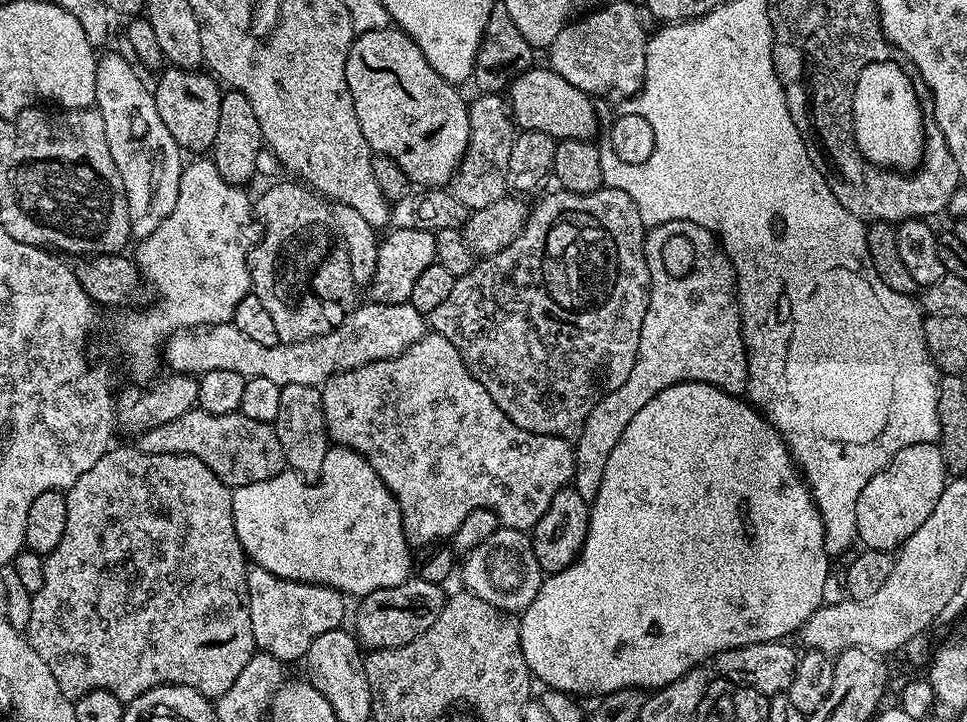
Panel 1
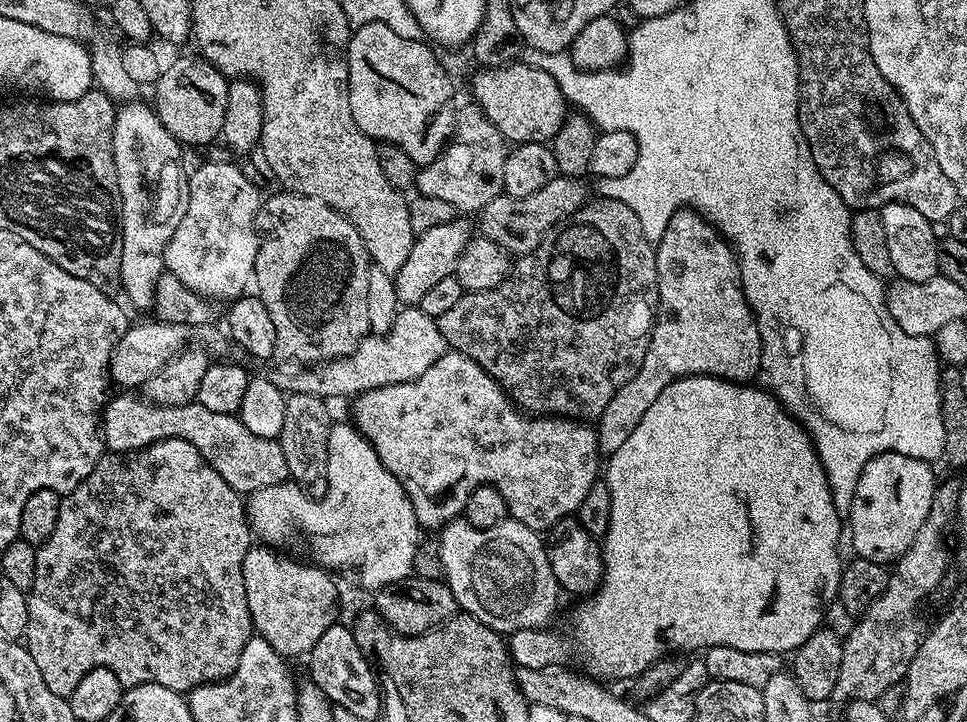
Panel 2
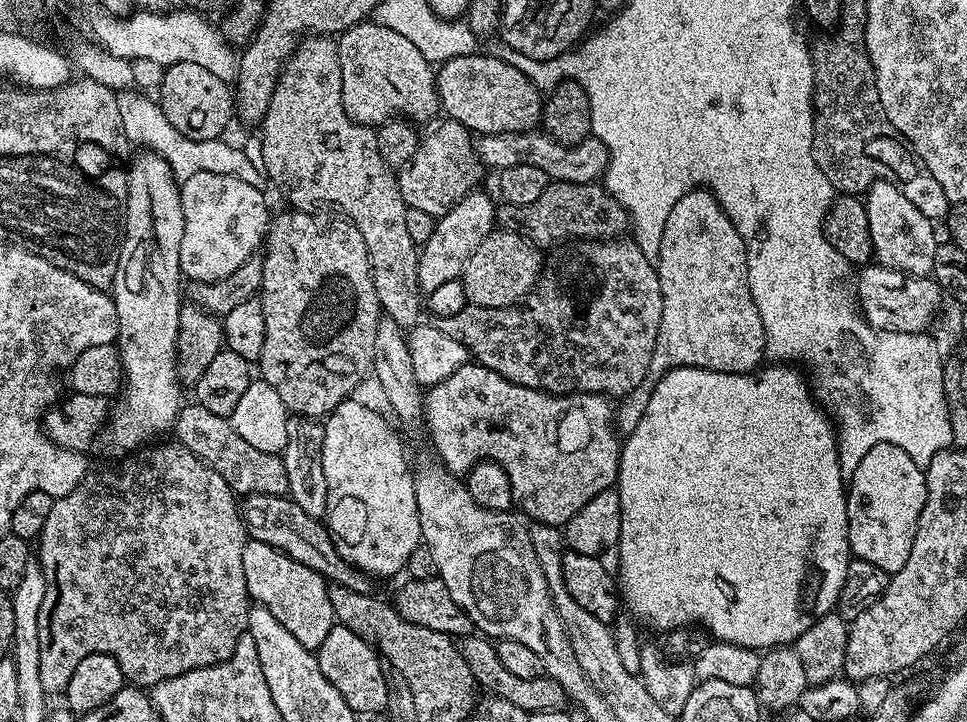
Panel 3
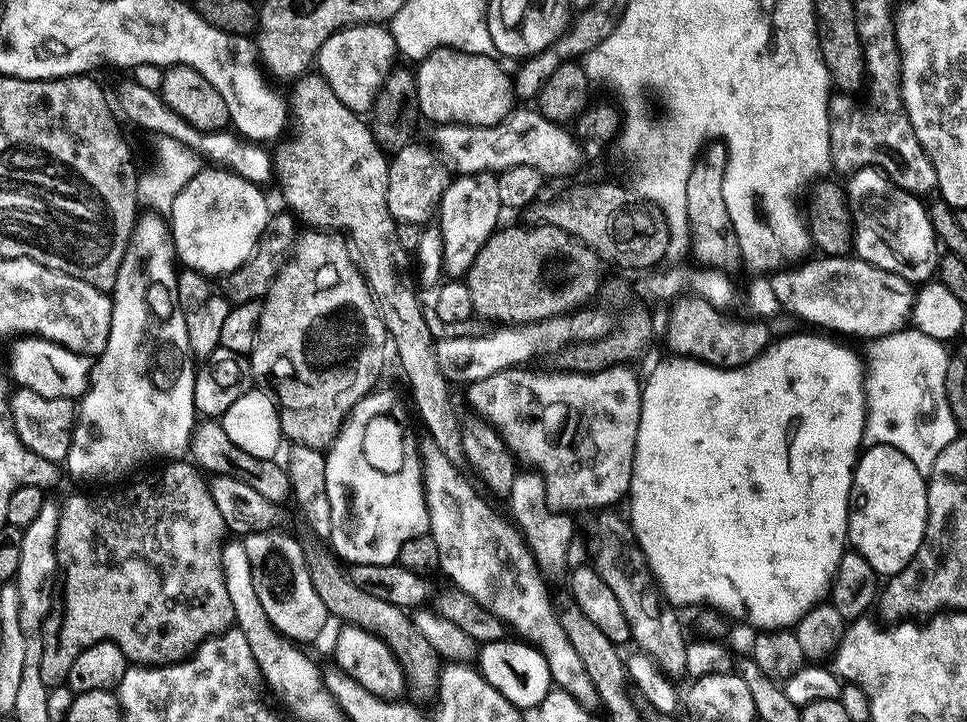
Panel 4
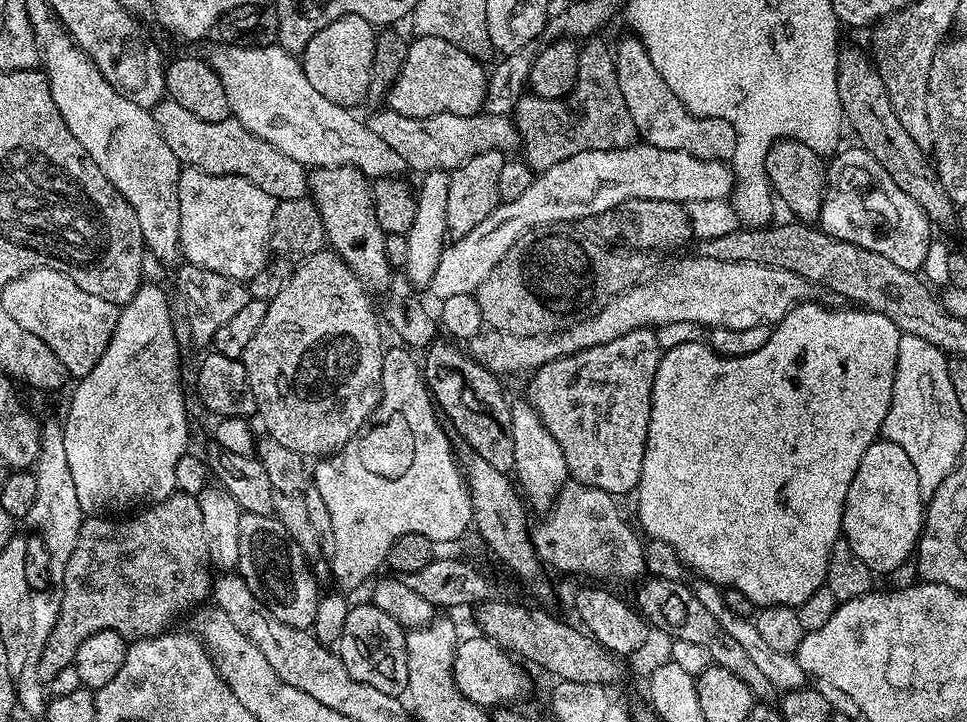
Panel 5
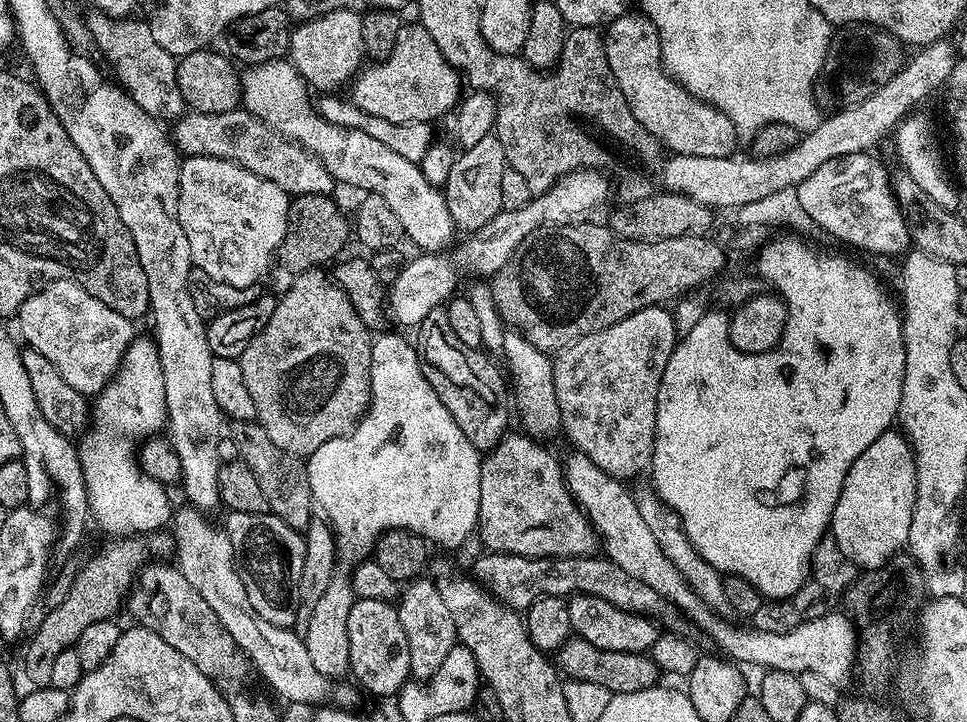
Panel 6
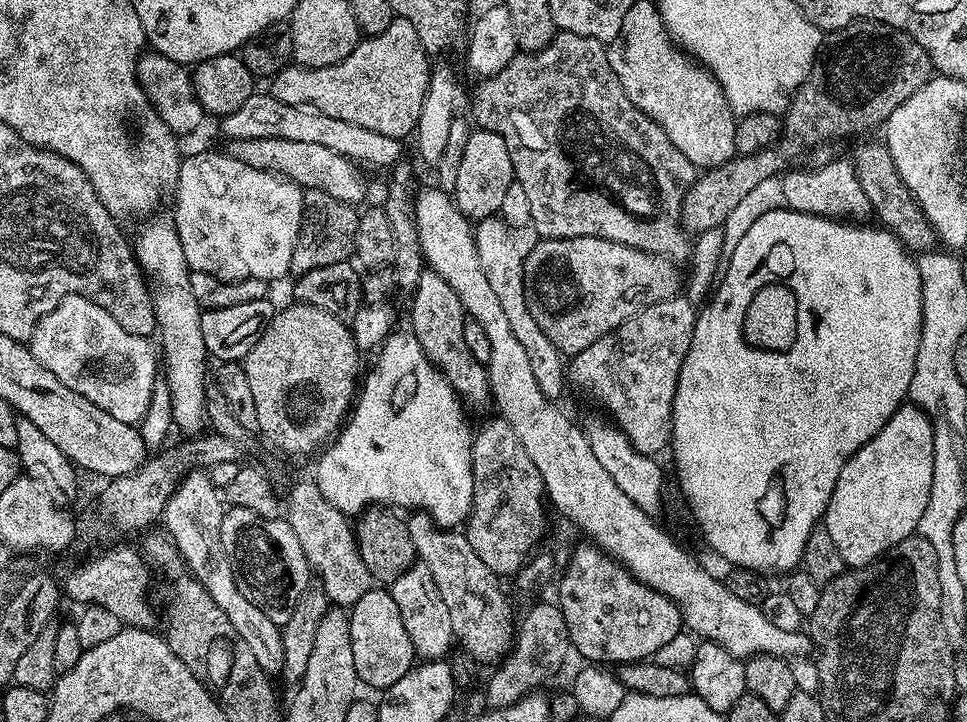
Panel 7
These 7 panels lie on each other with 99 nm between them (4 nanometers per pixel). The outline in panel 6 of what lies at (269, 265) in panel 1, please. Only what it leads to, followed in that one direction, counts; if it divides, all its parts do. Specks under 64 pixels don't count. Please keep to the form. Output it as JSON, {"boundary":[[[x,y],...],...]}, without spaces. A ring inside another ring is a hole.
{"boundary":[[[313,270],[294,278],[290,290],[276,301],[270,322],[246,346],[240,357],[242,379],[254,401],[256,420],[270,434],[270,442],[292,456],[306,458],[322,442],[346,436],[364,417],[372,400],[370,358],[374,336],[363,324],[344,291],[324,270]]]}

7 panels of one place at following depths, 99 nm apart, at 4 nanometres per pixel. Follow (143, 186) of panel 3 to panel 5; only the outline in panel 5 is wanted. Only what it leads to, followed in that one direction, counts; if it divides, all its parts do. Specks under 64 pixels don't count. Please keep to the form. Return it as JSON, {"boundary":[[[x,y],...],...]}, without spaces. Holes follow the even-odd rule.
{"boundary":[[[149,282],[141,283],[139,290],[134,294],[134,298],[130,303],[123,305],[119,309],[118,315],[116,316],[116,329],[114,330],[114,334],[110,338],[110,342],[106,346],[106,350],[102,354],[102,358],[99,362],[94,366],[94,370],[90,370],[90,374],[86,374],[85,376],[79,377],[78,383],[80,384],[76,388],[76,393],[72,396],[72,401],[68,404],[68,417],[65,420],[62,420],[62,427],[64,429],[64,441],[66,442],[66,459],[70,461],[70,475],[74,478],[74,490],[78,493],[78,506],[80,507],[81,513],[84,514],[108,514],[111,508],[132,508],[128,510],[136,510],[141,506],[147,505],[149,502],[157,504],[158,502],[162,502],[168,496],[172,495],[172,493],[177,489],[176,480],[175,480],[175,466],[176,463],[179,462],[179,459],[185,456],[185,454],[189,451],[188,448],[188,412],[184,409],[184,388],[180,385],[180,344],[176,341],[176,328],[172,325],[172,308],[168,305],[168,296],[163,292],[162,289],[159,288],[156,284],[148,284]]]}

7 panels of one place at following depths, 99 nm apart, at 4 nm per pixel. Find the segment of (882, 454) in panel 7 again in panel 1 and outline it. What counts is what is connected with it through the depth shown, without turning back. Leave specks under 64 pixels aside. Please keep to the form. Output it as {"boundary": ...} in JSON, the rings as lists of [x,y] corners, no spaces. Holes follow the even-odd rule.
{"boundary":[[[915,444],[898,450],[885,468],[873,471],[870,482],[858,494],[858,526],[856,534],[865,549],[892,552],[930,518],[946,483],[943,454],[936,444]]]}

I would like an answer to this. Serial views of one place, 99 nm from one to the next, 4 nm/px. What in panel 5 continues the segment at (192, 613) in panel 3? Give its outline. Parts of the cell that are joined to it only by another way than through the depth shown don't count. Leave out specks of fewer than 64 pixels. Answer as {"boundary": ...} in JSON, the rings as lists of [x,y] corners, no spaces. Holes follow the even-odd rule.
{"boundary":[[[176,490],[162,502],[149,503],[143,510],[129,516],[132,516],[129,520],[108,520],[112,518],[92,514],[81,523],[74,554],[70,554],[70,562],[66,562],[60,613],[44,640],[40,661],[34,664],[41,680],[50,681],[58,670],[73,667],[78,646],[82,646],[90,634],[114,630],[125,638],[159,636],[171,629],[168,627],[175,622],[176,616],[191,613],[209,599],[210,561],[197,497]]]}

